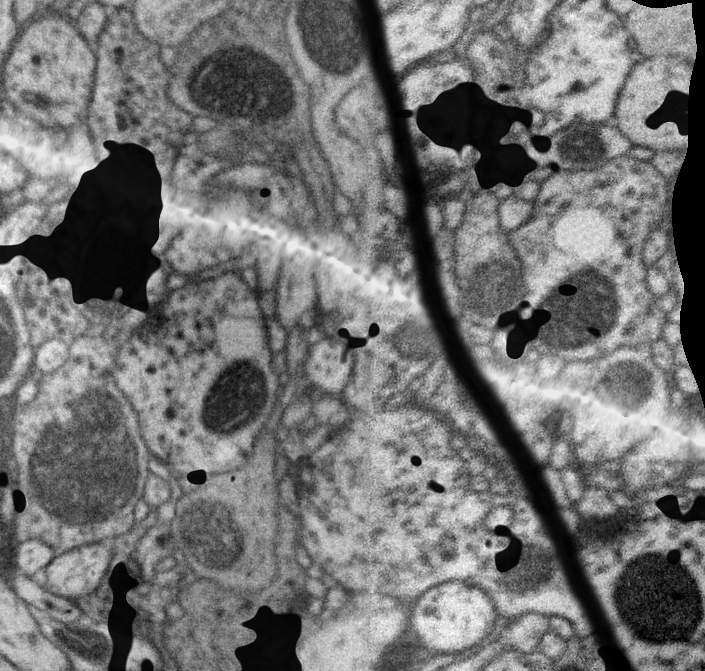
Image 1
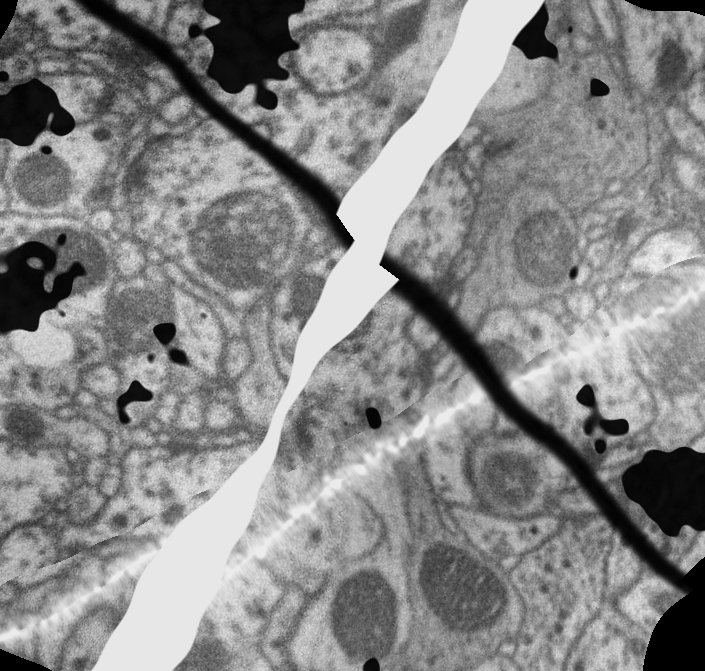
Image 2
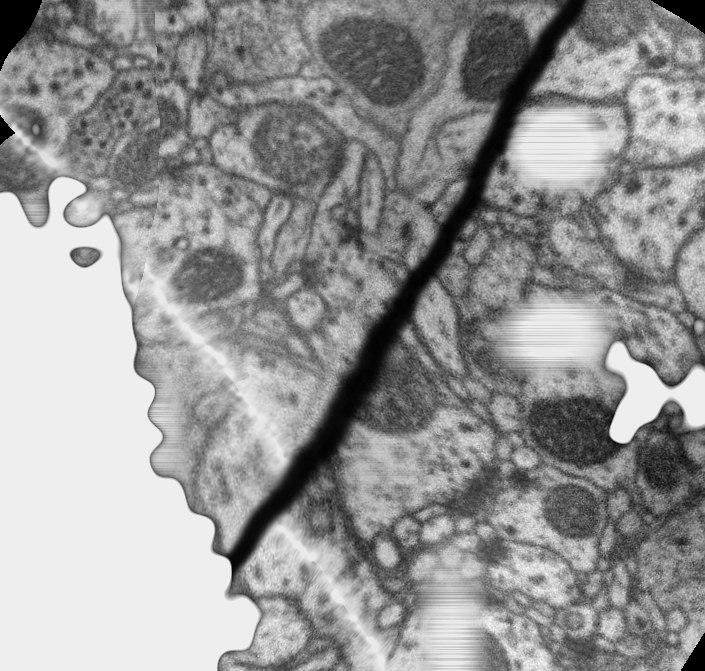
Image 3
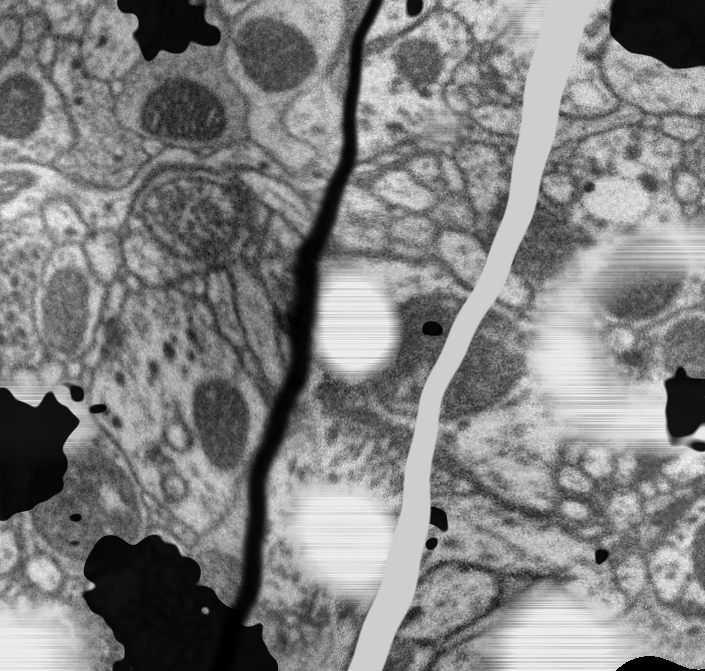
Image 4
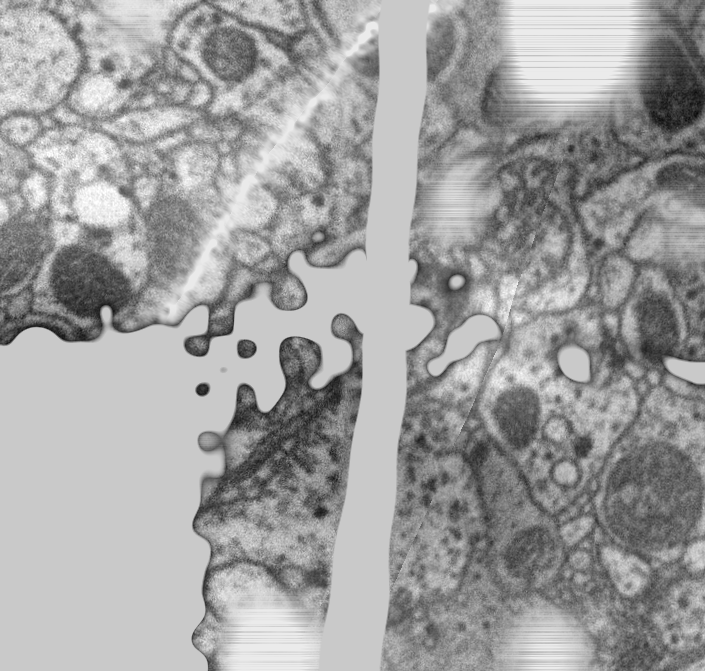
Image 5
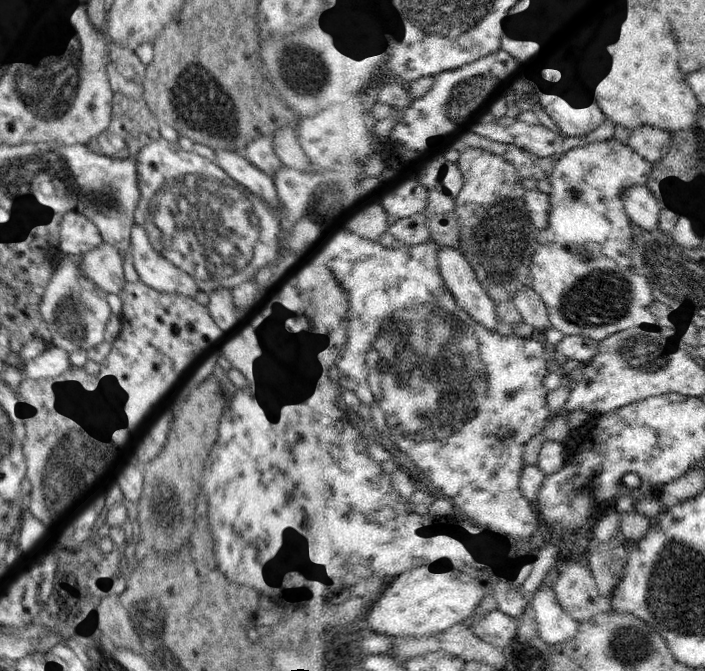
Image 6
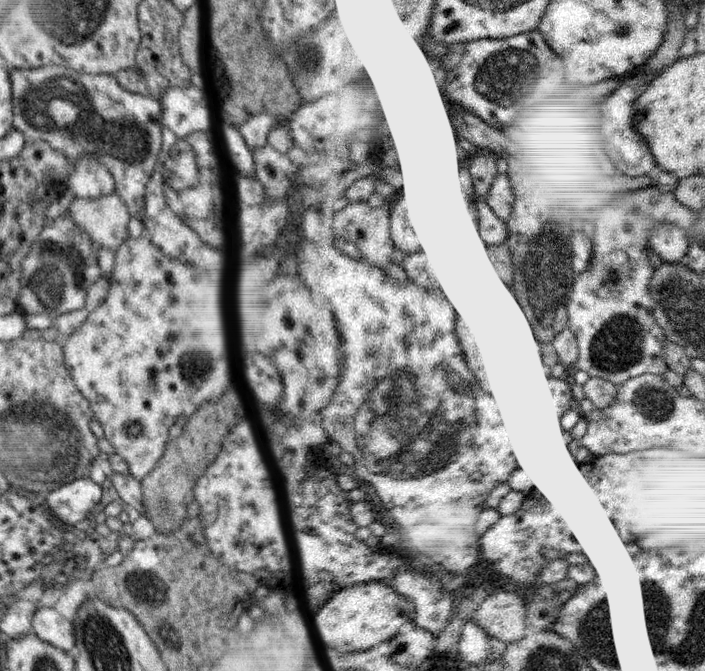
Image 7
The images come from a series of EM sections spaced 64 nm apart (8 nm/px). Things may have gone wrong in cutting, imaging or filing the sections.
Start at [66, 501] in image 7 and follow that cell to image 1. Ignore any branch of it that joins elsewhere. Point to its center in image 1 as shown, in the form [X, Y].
[75, 574]

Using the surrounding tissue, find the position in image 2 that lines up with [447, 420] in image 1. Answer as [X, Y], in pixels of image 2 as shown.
[301, 206]

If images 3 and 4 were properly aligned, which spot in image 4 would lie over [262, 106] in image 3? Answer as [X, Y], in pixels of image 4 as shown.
[145, 201]

